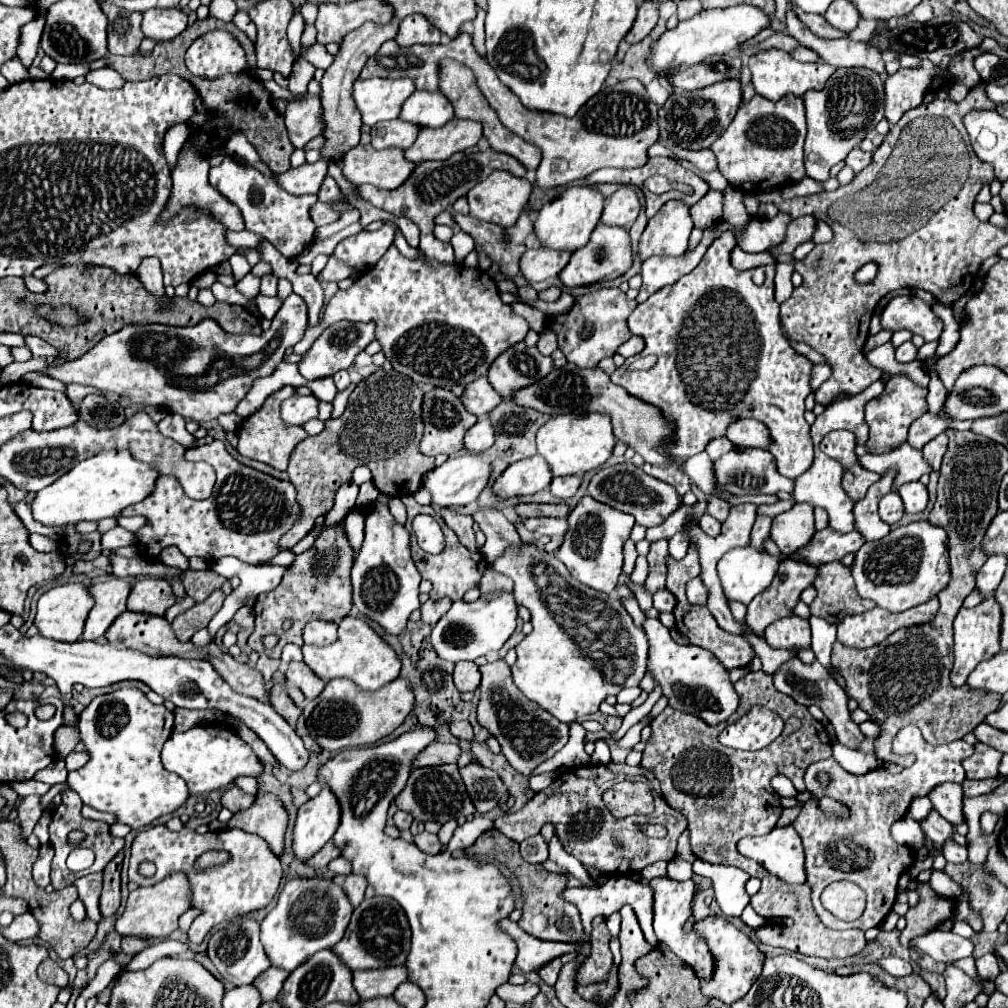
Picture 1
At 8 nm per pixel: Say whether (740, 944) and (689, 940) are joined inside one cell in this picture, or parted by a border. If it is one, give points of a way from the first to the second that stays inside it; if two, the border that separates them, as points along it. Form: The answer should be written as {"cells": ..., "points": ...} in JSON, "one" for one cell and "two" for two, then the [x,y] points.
{"cells":"two","points":[[695,926],[705,937],[715,959],[713,975],[709,980],[702,981]]}

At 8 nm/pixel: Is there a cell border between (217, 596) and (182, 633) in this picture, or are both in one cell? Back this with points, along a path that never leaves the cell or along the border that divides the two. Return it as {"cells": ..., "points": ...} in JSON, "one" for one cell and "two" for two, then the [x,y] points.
{"cells":"one","points":[[200,618]]}

